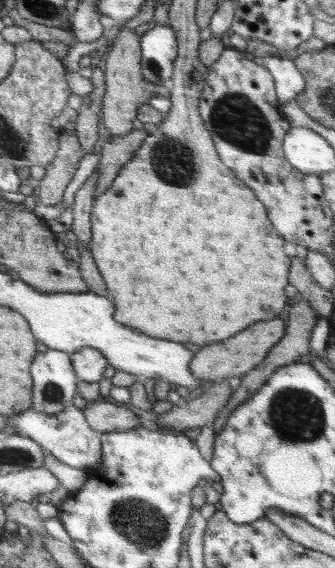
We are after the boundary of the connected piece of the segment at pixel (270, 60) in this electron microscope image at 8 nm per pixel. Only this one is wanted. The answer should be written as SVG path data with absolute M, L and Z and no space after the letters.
M266 56L265 58L255 58L254 61L267 67L273 75L275 90L282 104L295 101L297 96L305 89L306 81L298 68L295 67L292 59Z

